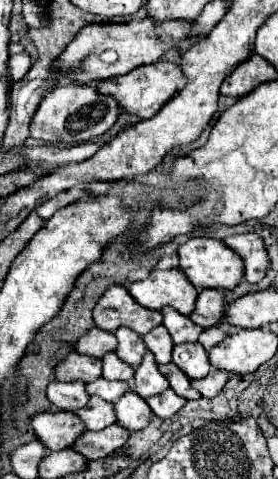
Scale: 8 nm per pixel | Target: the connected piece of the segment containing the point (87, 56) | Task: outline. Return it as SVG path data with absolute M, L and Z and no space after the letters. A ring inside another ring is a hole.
M150 17L142 21L128 23L106 23L106 25L86 25L78 37L64 49L60 59L52 65L56 71L72 71L74 81L90 83L92 79L110 79L114 75L128 73L140 65L160 61L170 49L176 49L180 55L190 49L202 37L190 37L190 29L196 21L164 21L158 23Z

